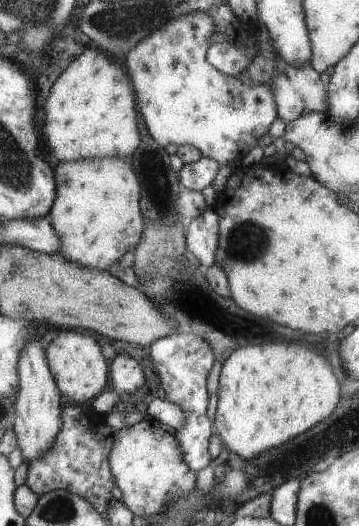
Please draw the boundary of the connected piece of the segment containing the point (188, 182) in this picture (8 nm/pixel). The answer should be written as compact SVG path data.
M202 157L193 163L183 163L179 170L178 182L189 191L201 191L211 185L219 172L219 164L211 158Z

